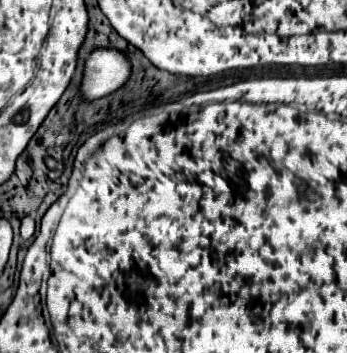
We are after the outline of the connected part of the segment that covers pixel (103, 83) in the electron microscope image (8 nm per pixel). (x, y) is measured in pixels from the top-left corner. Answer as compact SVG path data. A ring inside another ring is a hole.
M109 48L95 50L85 64L81 92L87 100L97 100L123 86L129 74L131 74L131 64L121 52Z

